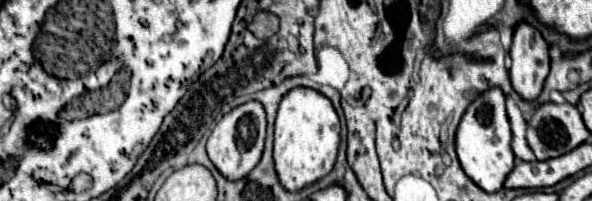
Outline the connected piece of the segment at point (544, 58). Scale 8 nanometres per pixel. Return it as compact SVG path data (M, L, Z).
M527 22L519 24L511 46L511 86L523 100L535 100L549 74L549 46Z

